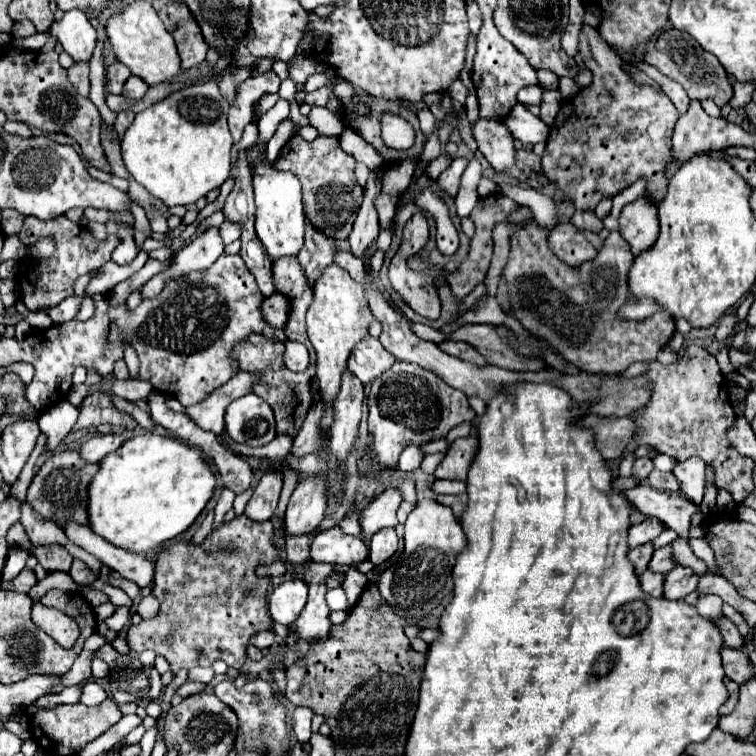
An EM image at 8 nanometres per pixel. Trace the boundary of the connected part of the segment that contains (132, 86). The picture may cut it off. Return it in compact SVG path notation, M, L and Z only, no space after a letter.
M130 77L128 81L126 81L126 85L124 85L124 97L128 97L128 99L142 99L144 95L146 95L146 91L148 91L148 85L140 79L140 77Z

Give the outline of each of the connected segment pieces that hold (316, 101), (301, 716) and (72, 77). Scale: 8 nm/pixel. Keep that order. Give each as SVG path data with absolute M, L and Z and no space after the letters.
M322 87L322 89L315 90L314 93L306 94L302 103L312 103L312 105L326 107L330 95L332 95L332 87Z
M296 707L294 709L294 713L292 713L292 731L294 731L294 735L296 735L296 739L304 745L304 743L308 743L308 739L310 739L310 735L312 735L312 731L310 731L310 721L312 721L312 711L310 709L306 709L306 707Z
M72 65L68 69L68 81L74 85L74 89L88 97L88 91L90 91L90 81L88 81L88 65Z

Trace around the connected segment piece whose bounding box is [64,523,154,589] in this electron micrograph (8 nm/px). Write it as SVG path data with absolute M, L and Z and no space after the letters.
M78 523L66 525L64 533L72 543L76 543L82 549L86 549L88 553L96 555L106 567L120 573L124 579L134 581L140 589L152 585L154 563L150 559L146 559L144 555L130 553L126 549L118 549L118 547L110 545L106 539L98 537L92 529L82 527Z

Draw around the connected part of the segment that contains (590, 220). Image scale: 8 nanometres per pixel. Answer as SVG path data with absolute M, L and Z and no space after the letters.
M590 211L590 213L574 213L572 215L572 223L574 225L578 225L580 229L586 229L586 231L592 231L592 233L600 233L602 231L602 221L594 215L594 211Z

